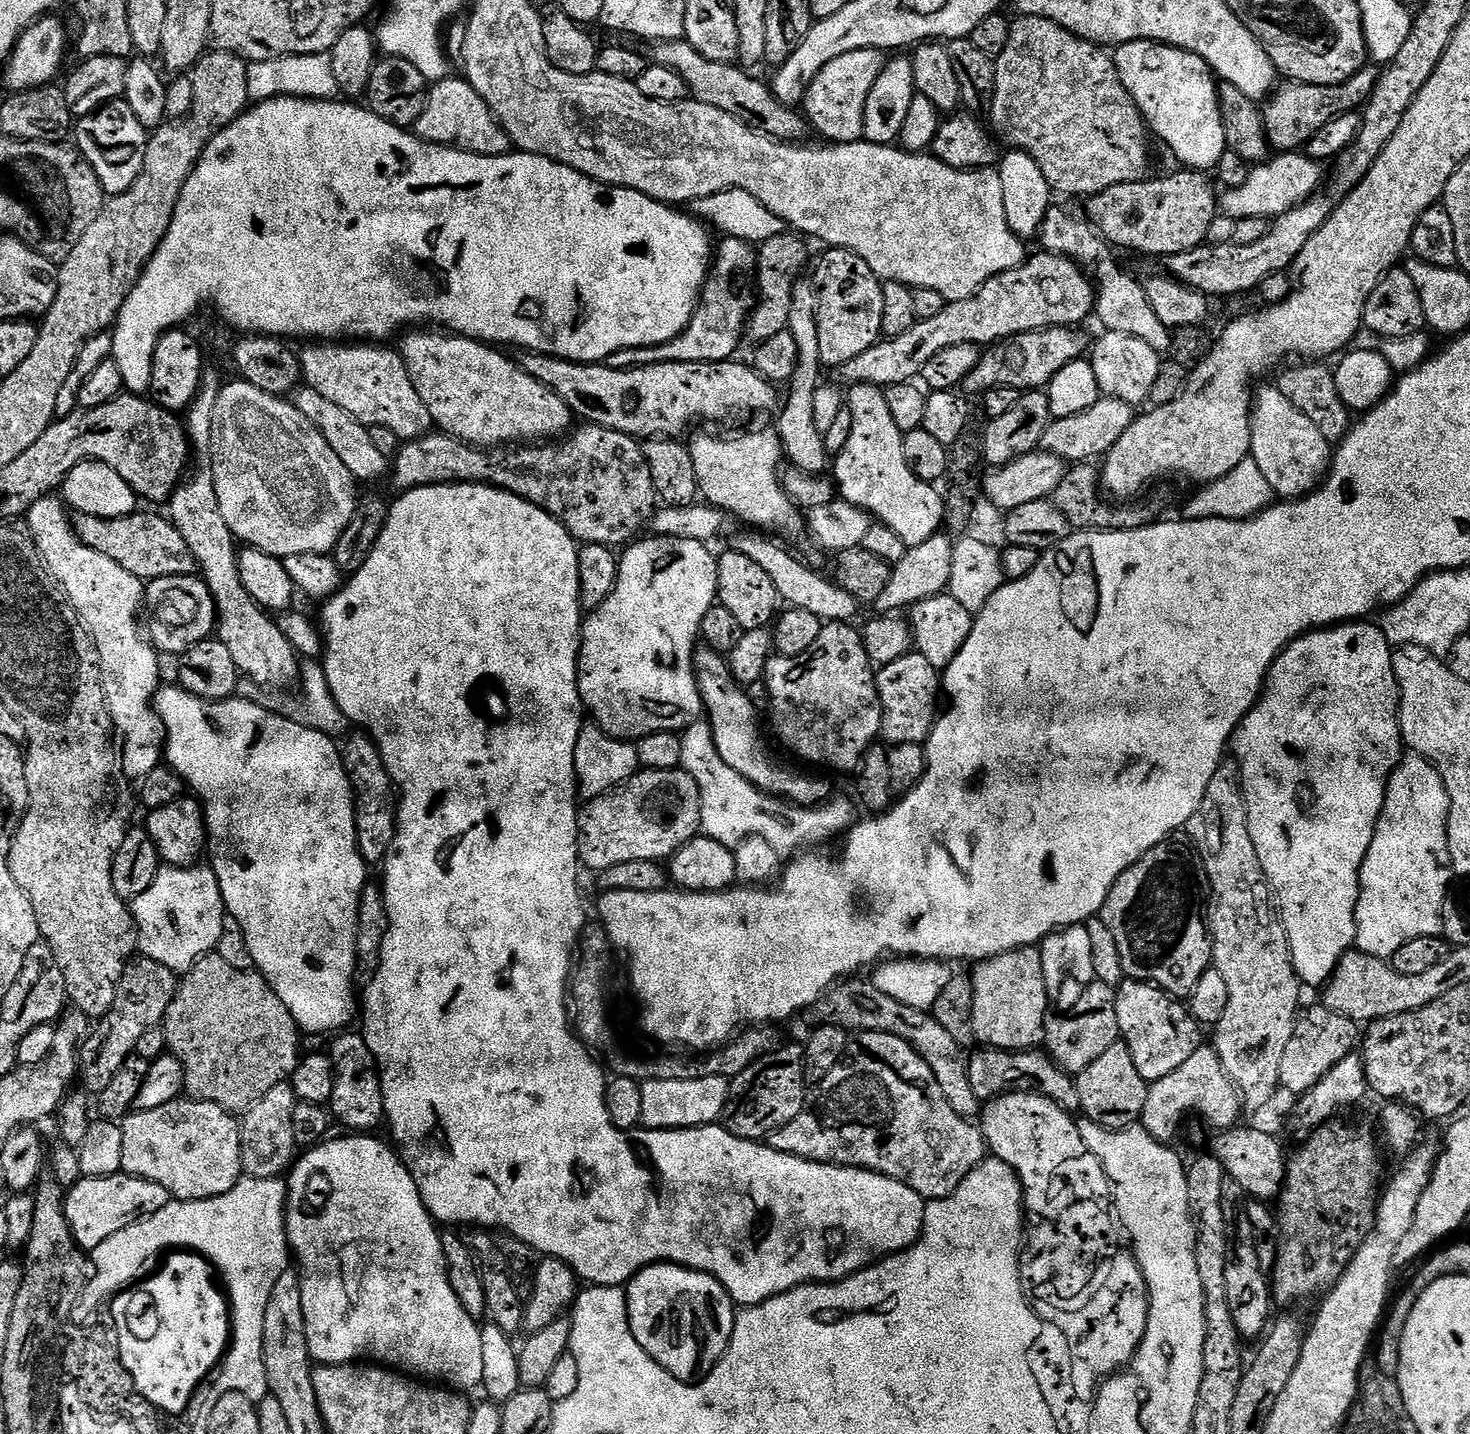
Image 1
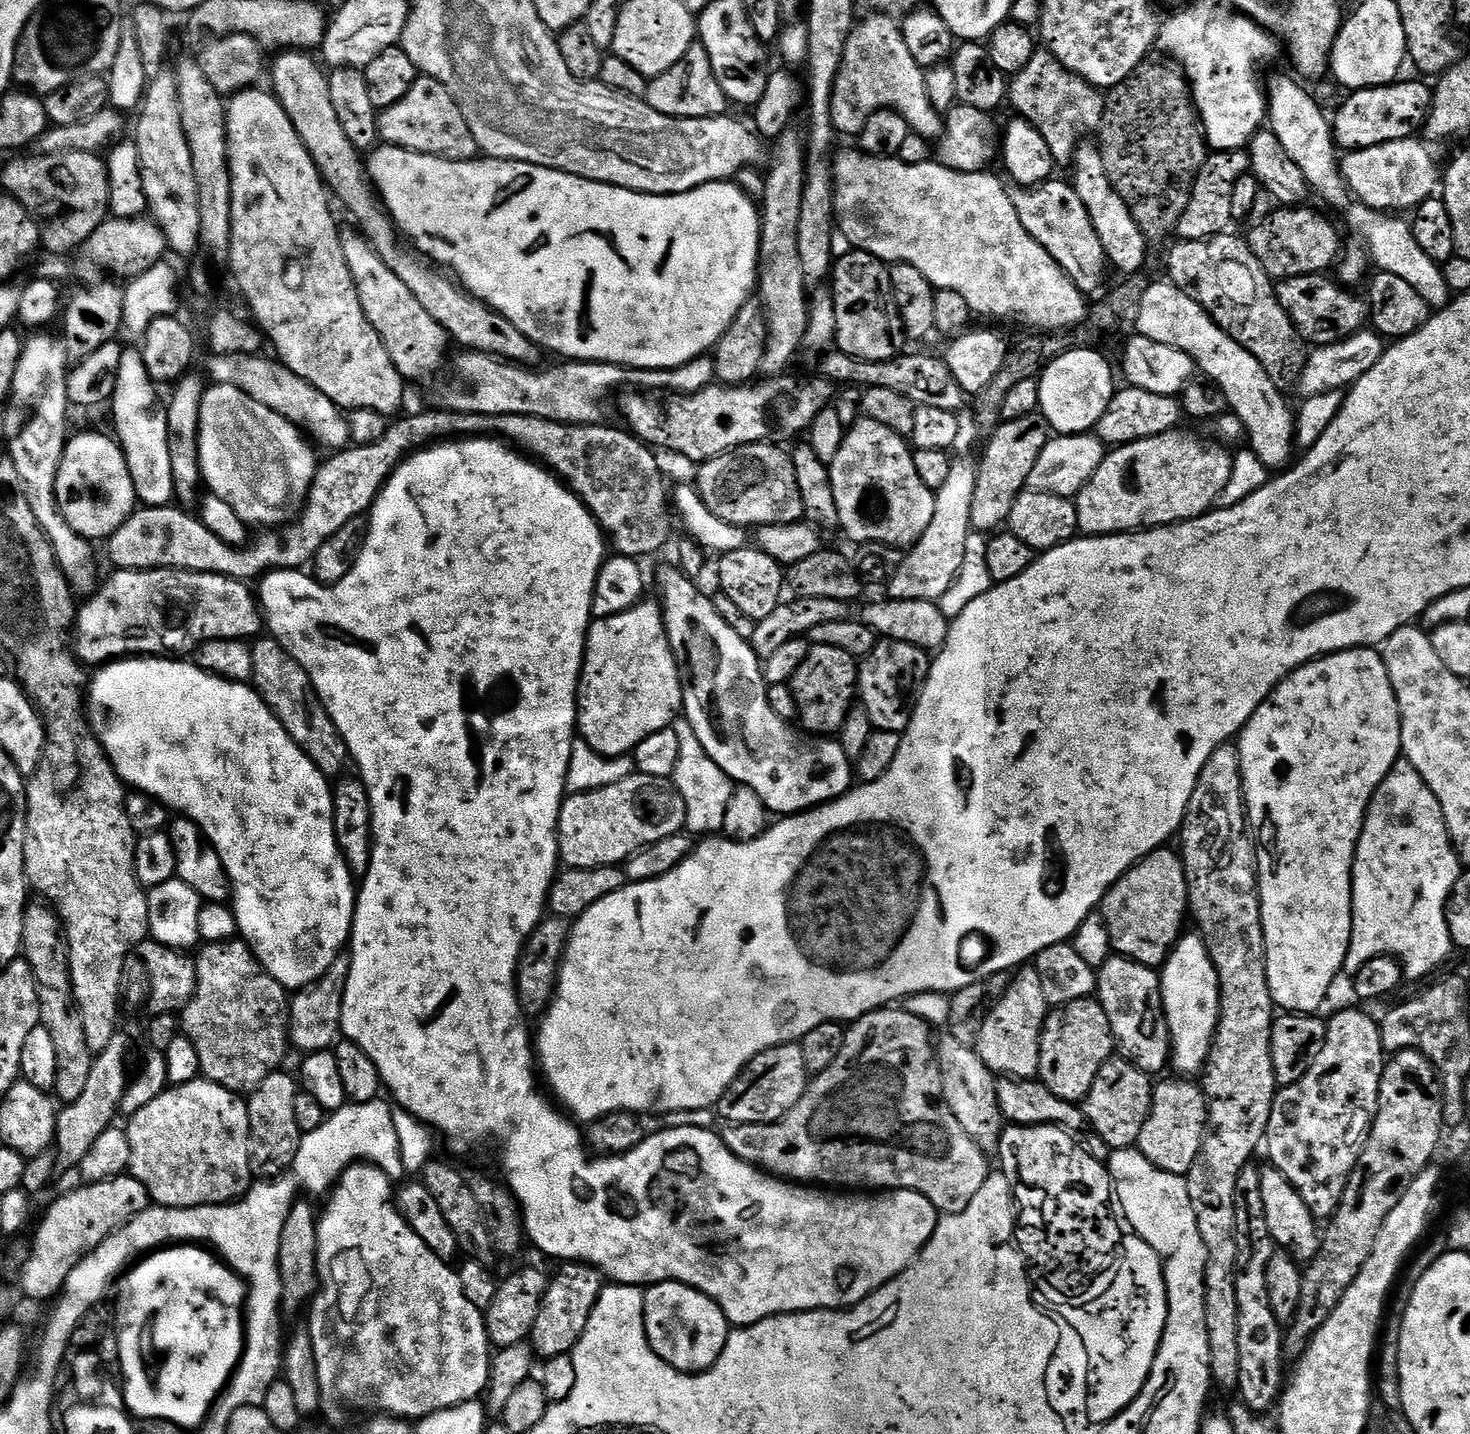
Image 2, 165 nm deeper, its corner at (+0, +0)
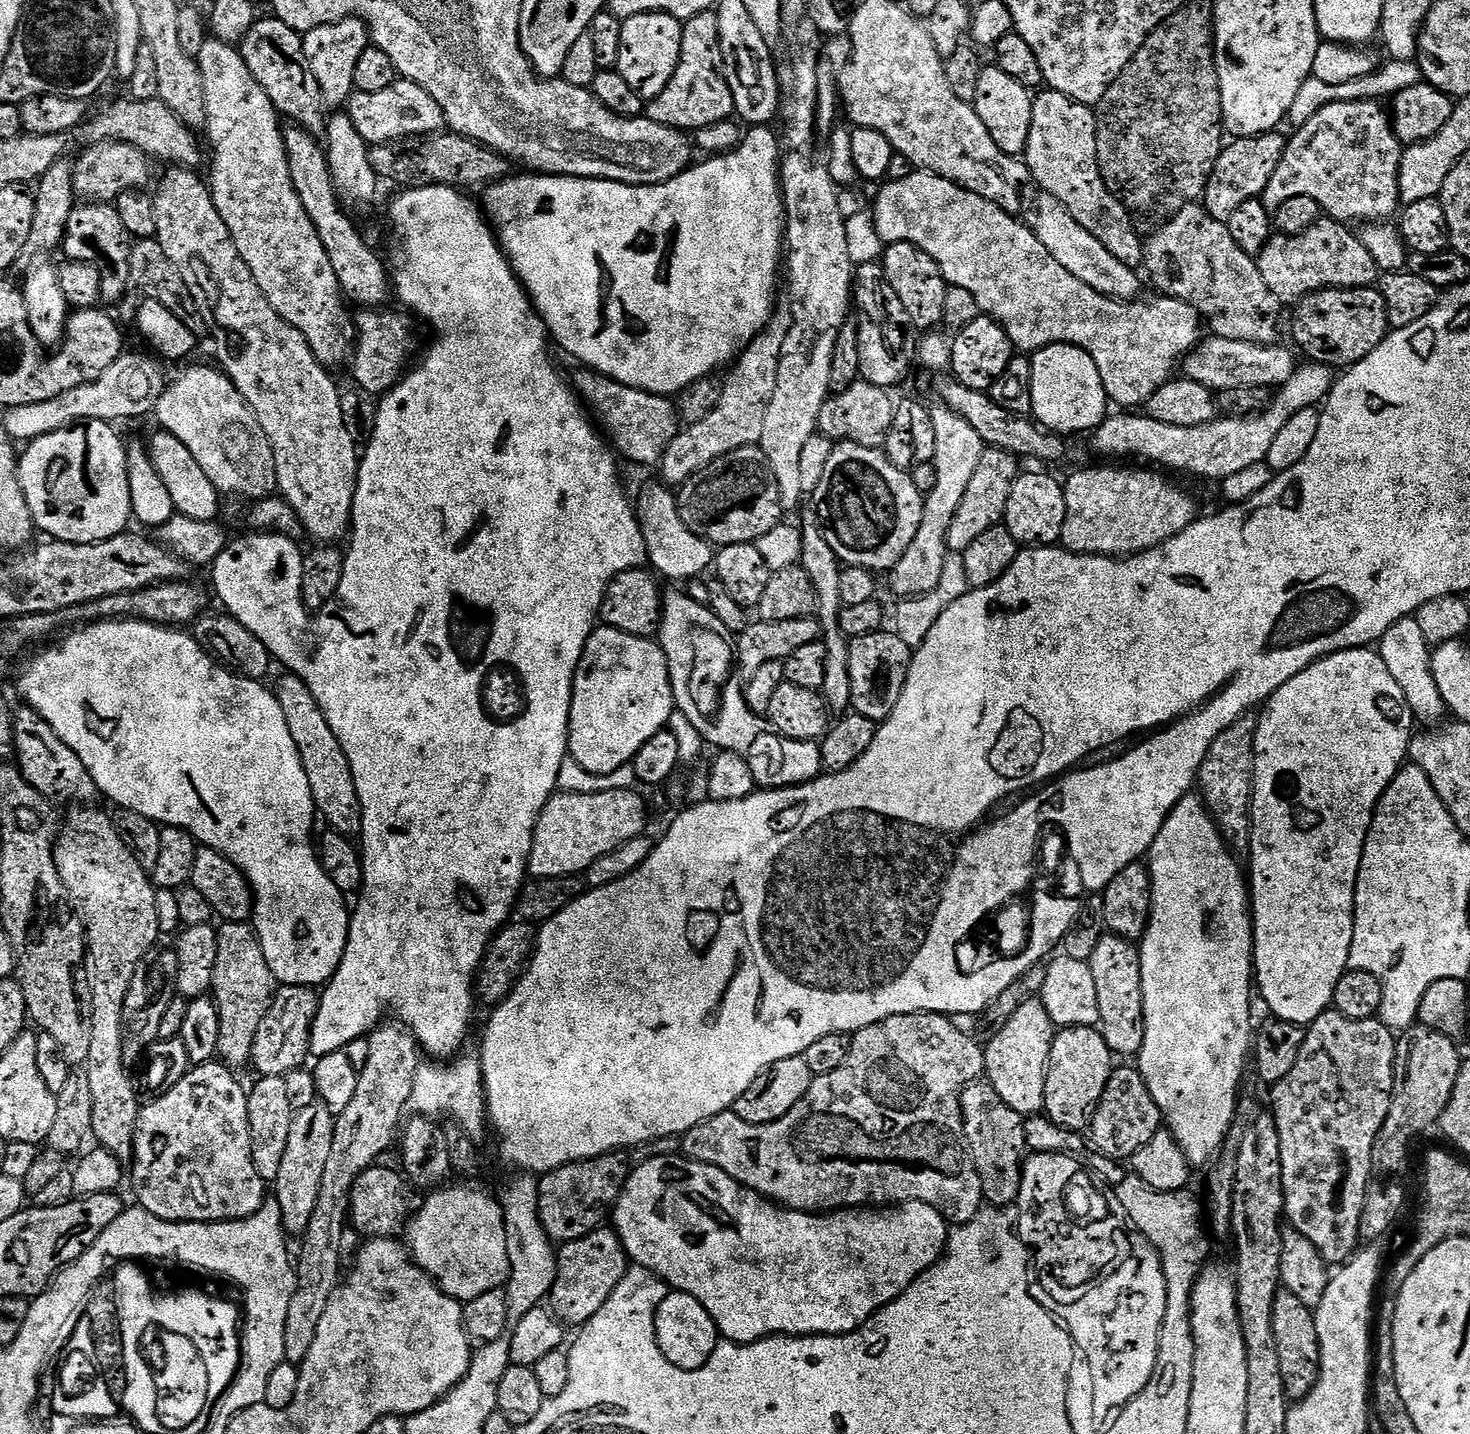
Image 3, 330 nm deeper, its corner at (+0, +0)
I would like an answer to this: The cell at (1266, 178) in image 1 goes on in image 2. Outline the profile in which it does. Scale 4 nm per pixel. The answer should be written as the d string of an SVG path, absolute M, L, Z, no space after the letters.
M1413 138L1359 148L1357 152L1347 153L1339 161L1340 175L1351 195L1353 192L1356 195L1353 197L1368 208L1385 214L1400 214L1403 208L1414 210L1423 200L1433 199L1442 184L1440 156L1431 147L1435 148L1427 139Z

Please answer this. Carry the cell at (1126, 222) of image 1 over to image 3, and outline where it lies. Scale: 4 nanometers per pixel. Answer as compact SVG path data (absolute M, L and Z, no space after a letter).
M1274 131L1263 132L1260 136L1236 138L1222 148L1202 197L1202 206L1211 216L1227 222L1230 214L1234 214L1242 202L1263 197L1266 186L1270 178L1274 178L1274 170L1282 159L1286 140L1280 135L1279 131Z

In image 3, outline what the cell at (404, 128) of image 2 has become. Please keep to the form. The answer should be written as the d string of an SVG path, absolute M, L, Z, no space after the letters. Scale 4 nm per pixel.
M397 78L393 84L386 86L386 90L378 90L378 94L353 91L346 111L358 134L362 134L369 146L391 144L405 136L430 136L445 127L442 106L438 106L438 102L434 102L422 86L403 78Z

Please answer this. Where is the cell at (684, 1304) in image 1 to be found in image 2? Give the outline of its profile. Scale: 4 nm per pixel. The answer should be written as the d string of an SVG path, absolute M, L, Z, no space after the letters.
M676 1280L653 1284L644 1292L644 1325L652 1352L671 1368L689 1374L706 1372L715 1366L730 1331L726 1314L706 1293Z

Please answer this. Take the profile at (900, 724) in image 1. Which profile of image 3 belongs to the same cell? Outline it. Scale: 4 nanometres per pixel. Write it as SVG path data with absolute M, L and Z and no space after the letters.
M881 630L874 634L865 636L854 636L847 641L848 643L848 692L852 695L851 711L858 716L865 716L877 722L888 719L888 715L898 706L898 698L902 698L902 690L908 681L910 666L914 649L906 646L902 638L898 638L895 631Z

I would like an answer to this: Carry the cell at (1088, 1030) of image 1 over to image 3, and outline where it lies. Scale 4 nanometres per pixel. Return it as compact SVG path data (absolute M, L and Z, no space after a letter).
M1099 1027L1059 1029L1050 1050L1043 1115L1069 1132L1083 1133L1096 1113L1113 1067L1114 1053Z

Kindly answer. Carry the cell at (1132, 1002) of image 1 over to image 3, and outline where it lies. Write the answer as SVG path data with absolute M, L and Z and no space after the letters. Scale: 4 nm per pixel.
M1106 934L1102 942L1098 942L1090 963L1094 974L1094 984L1098 989L1100 1033L1106 1038L1110 1050L1117 1057L1139 1057L1146 1034L1139 947L1133 941L1121 936Z

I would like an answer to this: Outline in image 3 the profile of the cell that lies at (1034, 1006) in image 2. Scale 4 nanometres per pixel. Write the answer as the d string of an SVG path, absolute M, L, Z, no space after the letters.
M1039 1000L1025 1002L1017 1012L1012 1015L1010 1022L999 1034L994 1034L994 1038L987 1041L984 1048L984 1076L989 1084L998 1090L998 1098L1010 1106L1022 1117L1035 1116L1044 1111L1044 1095L1046 1094L1046 1078L1048 1077L1048 1063L1050 1062L1050 1050L1056 1037L1058 1029L1053 1024L1050 1014L1046 1012L1046 1006Z

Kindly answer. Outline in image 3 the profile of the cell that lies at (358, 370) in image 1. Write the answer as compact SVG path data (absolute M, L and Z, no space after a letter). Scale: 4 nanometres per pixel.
M215 38L205 39L202 50L196 56L196 64L202 72L202 90L206 90L206 114L208 115L206 133L208 132L208 138L212 142L212 148L210 144L210 160L213 160L213 164L210 187L214 206L218 210L218 214L222 214L222 222L226 222L226 230L230 230L234 246L238 250L242 262L246 262L246 266L252 272L254 282L258 286L258 290L262 290L266 302L270 302L270 306L274 306L277 314L286 322L290 322L290 326L294 326L294 330L298 330L302 334L302 338L306 338L314 358L318 358L320 364L329 370L335 369L335 364L340 364L343 360L345 363L349 359L350 345L354 340L354 320L350 312L348 316L349 305L346 303L344 293L340 290L338 274L334 274L334 266L330 266L330 254L326 254L326 246L322 246L322 238L318 238L318 230L314 230L314 222L310 222L310 218L294 190L294 182L290 178L290 166L286 158L286 142L284 141L281 117L270 102L266 90L262 90L262 86L258 86L258 82L254 78L254 74L250 74L250 66L246 66L239 47L226 44Z

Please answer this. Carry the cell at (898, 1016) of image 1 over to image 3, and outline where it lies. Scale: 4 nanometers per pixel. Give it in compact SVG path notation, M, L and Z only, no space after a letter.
M984 1078L964 1087L960 1105L964 1119L964 1138L968 1142L968 1153L978 1170L985 1201L997 1208L1015 1205L1019 1198L1026 1159L1025 1117L1010 1110L1010 1106L998 1098L998 1090L994 1090L994 1086Z

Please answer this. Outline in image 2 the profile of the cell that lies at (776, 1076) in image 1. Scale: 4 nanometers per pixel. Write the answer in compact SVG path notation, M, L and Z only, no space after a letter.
M799 1043L779 1044L759 1052L749 1064L740 1071L736 1080L724 1092L718 1111L729 1125L734 1124L773 1124L778 1122L802 1098L808 1088L810 1073L806 1058L802 1058Z

